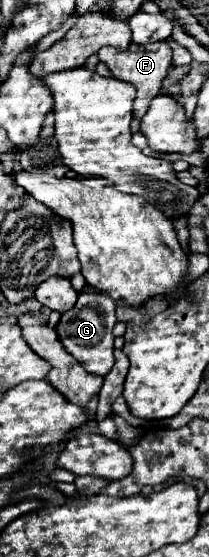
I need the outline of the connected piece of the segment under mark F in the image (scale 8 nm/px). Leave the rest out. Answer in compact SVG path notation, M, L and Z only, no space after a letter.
M156 41L156 43L146 43L146 45L136 45L130 43L128 49L116 49L116 47L102 47L98 51L98 59L106 63L112 71L114 77L128 81L136 87L136 99L134 99L134 117L142 117L148 111L148 103L158 95L160 83L166 77L172 61L172 49L168 41Z

